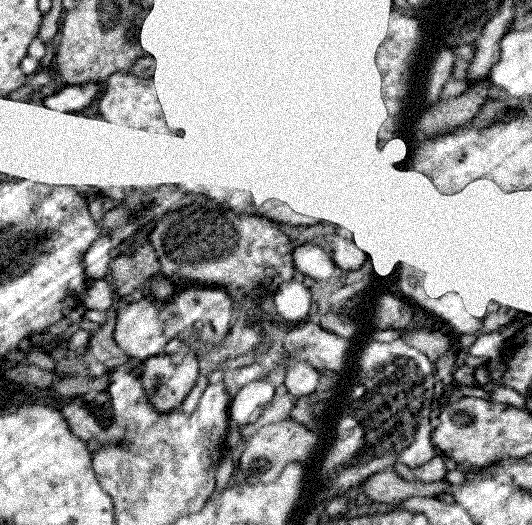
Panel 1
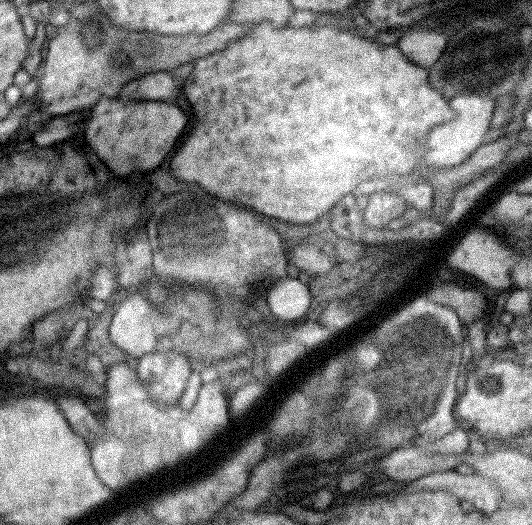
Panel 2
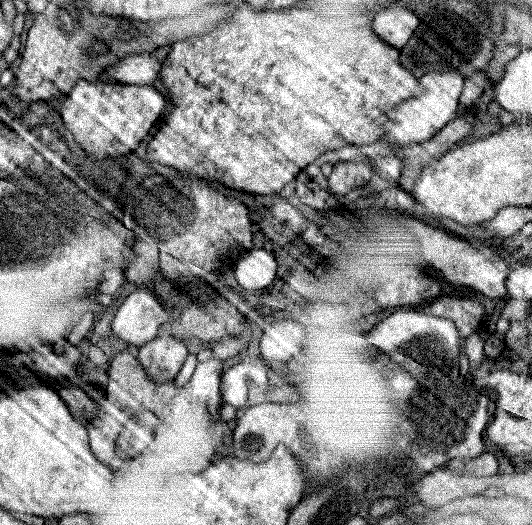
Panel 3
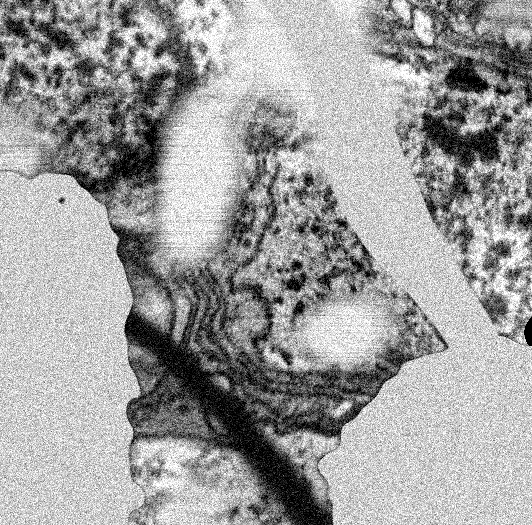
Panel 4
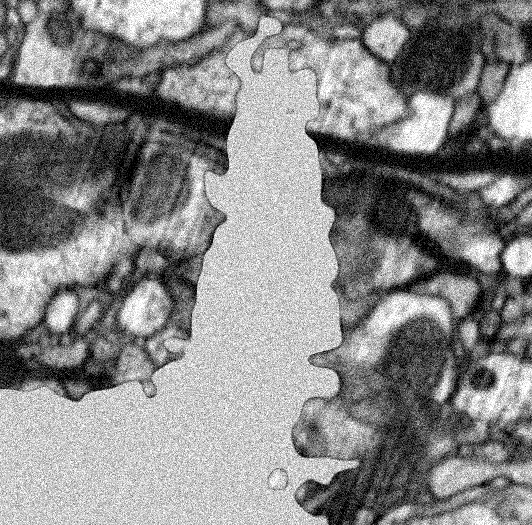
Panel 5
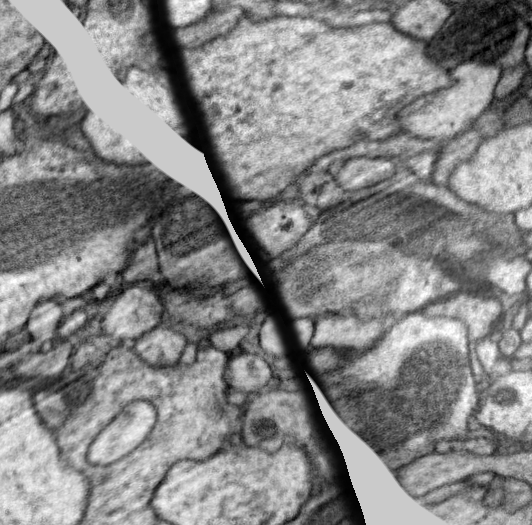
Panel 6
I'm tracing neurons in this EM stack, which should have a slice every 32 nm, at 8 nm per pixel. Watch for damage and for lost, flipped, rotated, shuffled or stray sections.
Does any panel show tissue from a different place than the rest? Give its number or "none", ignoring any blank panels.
4

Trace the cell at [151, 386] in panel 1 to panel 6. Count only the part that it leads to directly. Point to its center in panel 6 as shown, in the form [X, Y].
[162, 345]

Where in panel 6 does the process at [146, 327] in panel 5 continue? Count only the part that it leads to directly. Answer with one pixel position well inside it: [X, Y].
[137, 313]

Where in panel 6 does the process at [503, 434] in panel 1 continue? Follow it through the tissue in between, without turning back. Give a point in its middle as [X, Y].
[528, 403]

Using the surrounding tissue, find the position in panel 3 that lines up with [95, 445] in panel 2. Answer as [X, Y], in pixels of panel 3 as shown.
[94, 430]

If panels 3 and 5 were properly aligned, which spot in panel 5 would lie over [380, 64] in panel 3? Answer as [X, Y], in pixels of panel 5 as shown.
[372, 80]

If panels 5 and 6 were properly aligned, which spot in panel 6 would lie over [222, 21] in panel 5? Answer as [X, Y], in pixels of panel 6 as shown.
[227, 8]

